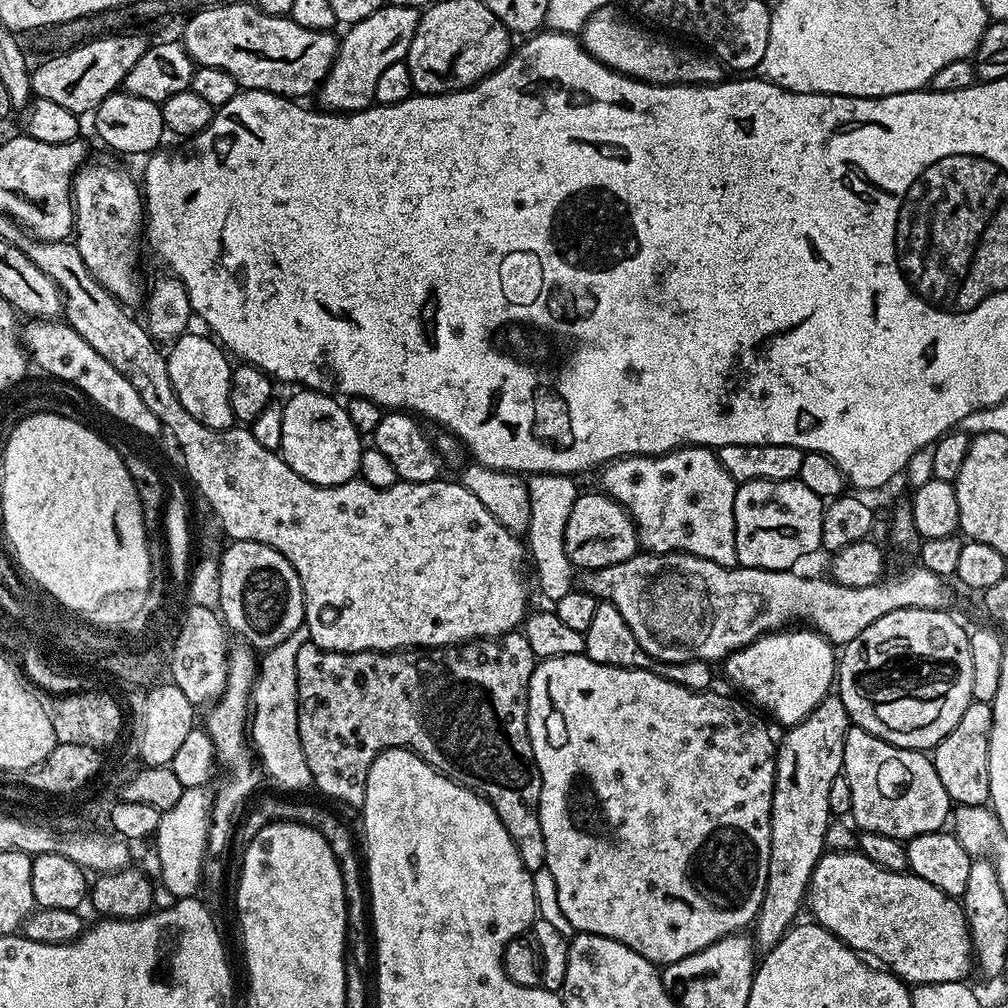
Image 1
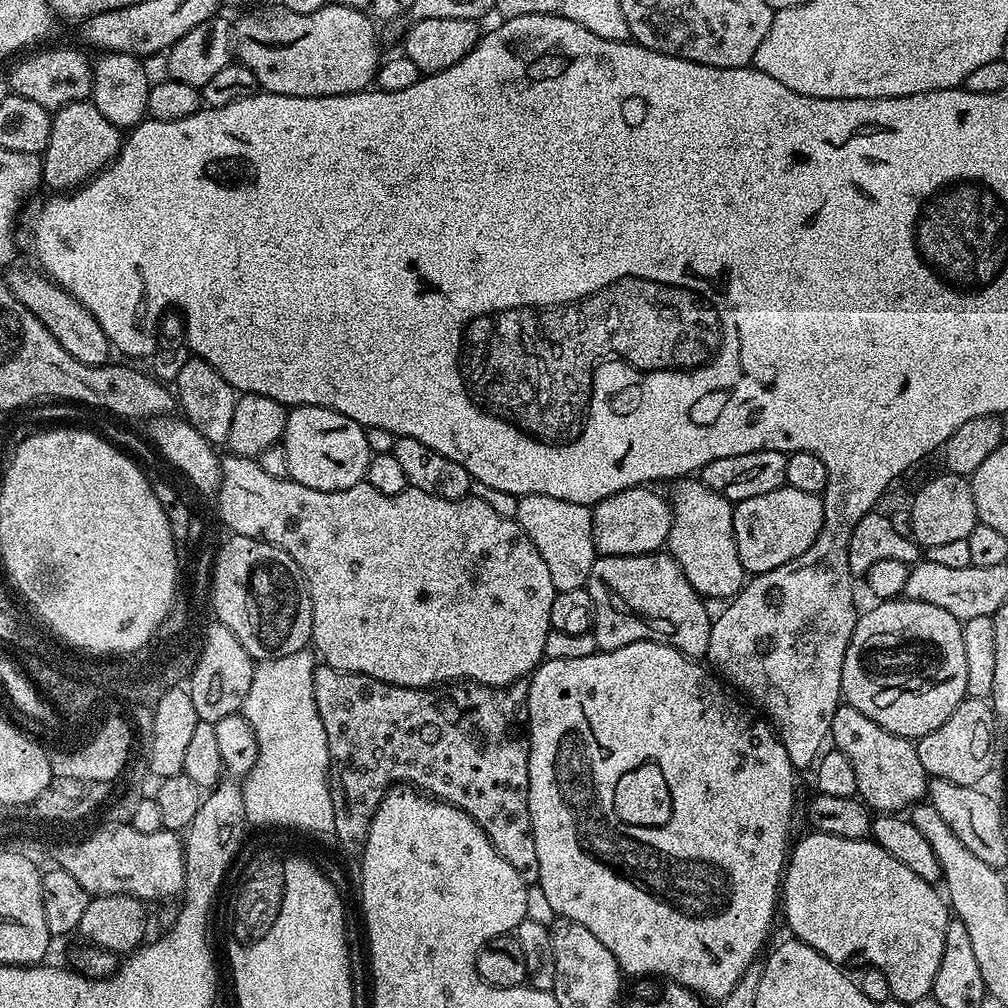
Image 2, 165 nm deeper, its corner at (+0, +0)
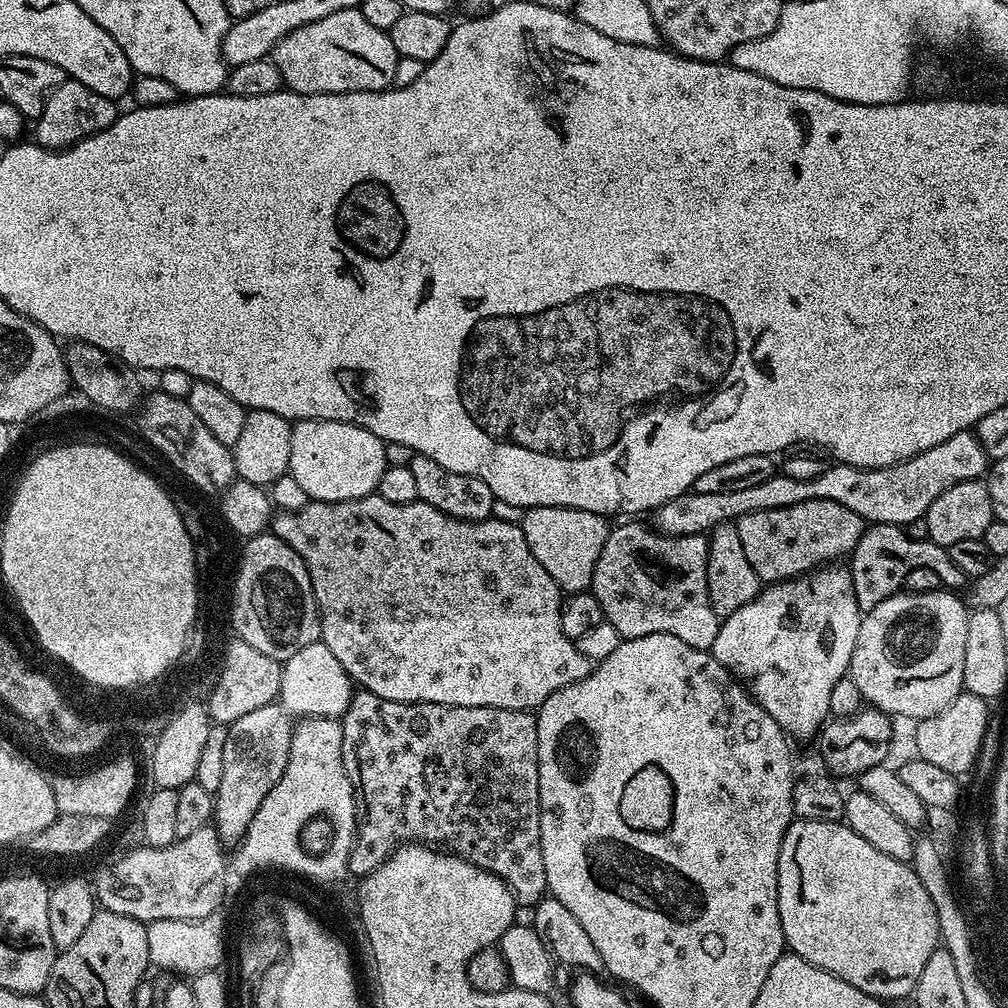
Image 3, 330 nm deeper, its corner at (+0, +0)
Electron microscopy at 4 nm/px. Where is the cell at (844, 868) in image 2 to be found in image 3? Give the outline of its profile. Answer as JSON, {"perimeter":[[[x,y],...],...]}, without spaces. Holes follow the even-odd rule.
{"perimeter":[[[793,819],[782,838],[782,850],[778,854],[778,914],[782,922],[785,945],[795,955],[842,978],[842,982],[850,982],[850,986],[885,1002],[900,1000],[903,996],[911,997],[915,993],[916,983],[926,966],[926,961],[930,959],[930,954],[934,954],[934,950],[941,943],[938,916],[935,914],[934,904],[930,900],[925,886],[922,886],[915,876],[913,869],[905,861],[890,858],[890,854],[882,854],[882,850],[874,850],[874,846],[870,846],[870,842],[866,842],[866,838],[854,834],[852,828],[839,820],[814,822],[813,820]]]}

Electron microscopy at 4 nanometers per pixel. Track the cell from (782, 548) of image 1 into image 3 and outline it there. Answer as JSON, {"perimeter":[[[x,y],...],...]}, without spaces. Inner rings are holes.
{"perimeter":[[[807,500],[794,506],[751,512],[735,521],[738,538],[742,538],[742,550],[746,550],[746,559],[754,566],[754,574],[758,574],[761,582],[790,580],[793,576],[802,576],[813,571],[817,566],[836,562],[839,556],[851,557],[858,546],[858,538],[862,538],[866,522],[854,510],[846,510],[846,506],[838,506],[838,502],[829,500]]]}

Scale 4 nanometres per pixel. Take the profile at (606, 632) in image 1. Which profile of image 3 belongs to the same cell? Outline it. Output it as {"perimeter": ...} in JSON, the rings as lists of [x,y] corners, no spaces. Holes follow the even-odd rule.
{"perimeter":[[[620,522],[620,524],[611,529],[606,538],[606,546],[602,546],[602,554],[598,558],[598,562],[594,566],[594,574],[592,575],[592,587],[590,589],[593,596],[598,598],[598,606],[602,606],[602,614],[606,623],[614,626],[614,630],[618,630],[620,637],[626,640],[634,638],[642,638],[650,634],[674,634],[674,638],[682,638],[682,642],[686,642],[686,646],[694,646],[698,650],[707,652],[714,646],[714,638],[718,638],[718,630],[720,629],[721,617],[716,615],[712,609],[712,603],[708,597],[708,575],[706,574],[706,566],[708,565],[708,536],[701,534],[698,536],[665,536],[663,532],[657,532],[655,527],[644,524],[636,524],[640,522]]]}

